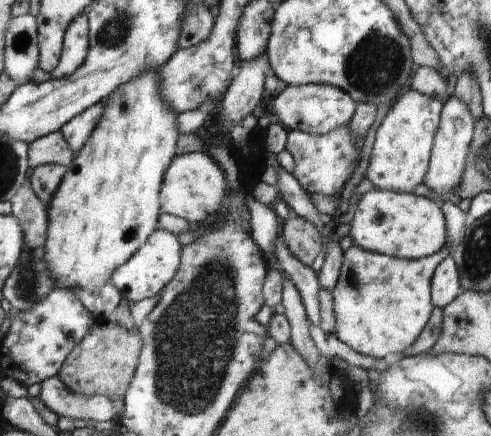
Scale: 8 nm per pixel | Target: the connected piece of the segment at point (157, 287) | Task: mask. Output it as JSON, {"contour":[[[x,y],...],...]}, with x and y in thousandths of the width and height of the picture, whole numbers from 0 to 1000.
{"contour":[[[326,523],[310,537],[308,550],[265,601],[244,610],[230,633],[228,649],[244,665],[251,681],[273,695],[297,688],[297,683],[314,683],[356,642],[373,608],[375,567],[363,544],[342,528]]]}

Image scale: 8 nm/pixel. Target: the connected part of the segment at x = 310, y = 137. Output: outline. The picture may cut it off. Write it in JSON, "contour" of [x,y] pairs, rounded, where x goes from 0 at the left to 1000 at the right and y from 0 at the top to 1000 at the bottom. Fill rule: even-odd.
{"contour":[[[692,291],[664,307],[631,307],[613,298],[585,298],[585,303],[582,339],[599,362],[597,401],[611,427],[629,447],[680,450],[680,440],[688,440],[705,422],[705,413],[713,408],[713,399],[725,381],[725,367],[729,367],[729,349],[721,339],[721,321],[713,312],[713,298]]]}

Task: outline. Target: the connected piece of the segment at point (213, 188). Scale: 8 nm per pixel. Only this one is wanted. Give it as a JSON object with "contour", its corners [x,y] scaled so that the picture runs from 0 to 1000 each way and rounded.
{"contour":[[[411,346],[360,358],[340,394],[332,427],[332,486],[346,489],[387,509],[411,509],[440,491],[460,450],[460,394],[444,369]]]}

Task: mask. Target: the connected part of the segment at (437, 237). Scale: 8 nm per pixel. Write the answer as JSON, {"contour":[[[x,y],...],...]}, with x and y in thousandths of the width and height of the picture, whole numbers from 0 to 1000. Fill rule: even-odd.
{"contour":[[[768,433],[741,443],[727,463],[711,539],[741,573],[847,596],[878,589],[904,564],[906,495],[900,472],[870,452]]]}

